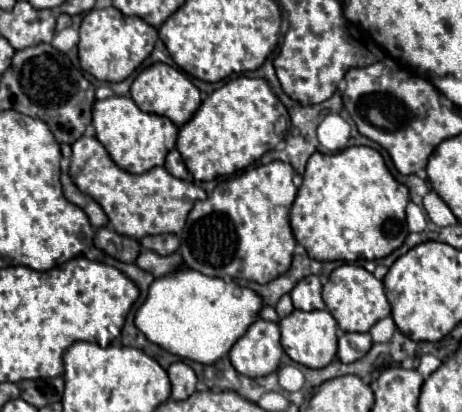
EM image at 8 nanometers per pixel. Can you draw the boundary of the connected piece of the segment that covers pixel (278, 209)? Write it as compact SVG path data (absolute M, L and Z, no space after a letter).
M270 162L264 166L254 166L244 170L242 174L220 182L214 192L194 204L188 214L186 226L180 234L180 256L192 268L208 274L210 278L230 278L230 280L252 280L258 284L266 284L282 276L294 256L296 240L290 228L290 208L296 198L296 186L292 184L294 168L286 162Z

